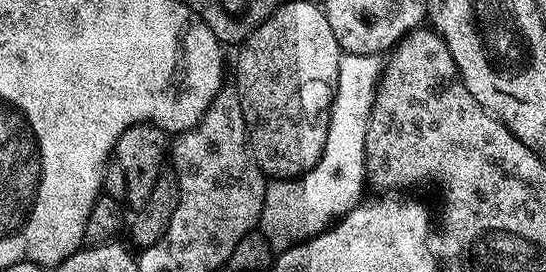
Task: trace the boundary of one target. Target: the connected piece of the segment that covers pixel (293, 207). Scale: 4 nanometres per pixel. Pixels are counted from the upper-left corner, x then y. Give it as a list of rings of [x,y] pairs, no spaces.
[[[343,52],[338,58],[338,82],[330,108],[328,139],[316,167],[300,177],[274,179],[267,184],[260,232],[271,249],[281,251],[305,243],[309,237],[329,229],[363,200],[362,184],[365,186],[368,181],[366,136],[383,70],[383,62],[375,54]]]

